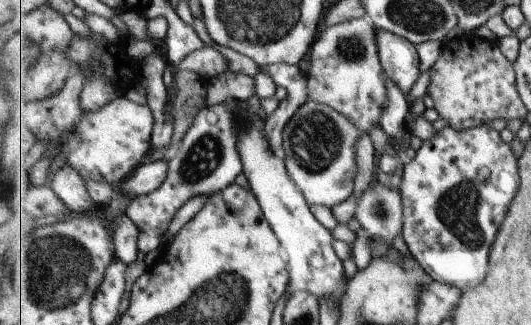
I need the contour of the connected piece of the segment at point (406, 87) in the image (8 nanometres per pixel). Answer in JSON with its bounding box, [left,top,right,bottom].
[374,27,420,97]

